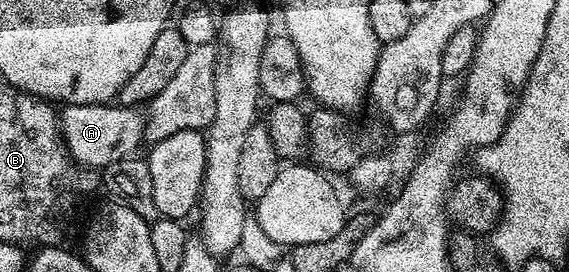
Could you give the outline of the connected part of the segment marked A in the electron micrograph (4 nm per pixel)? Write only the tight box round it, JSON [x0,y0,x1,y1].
[58,105,145,171]

